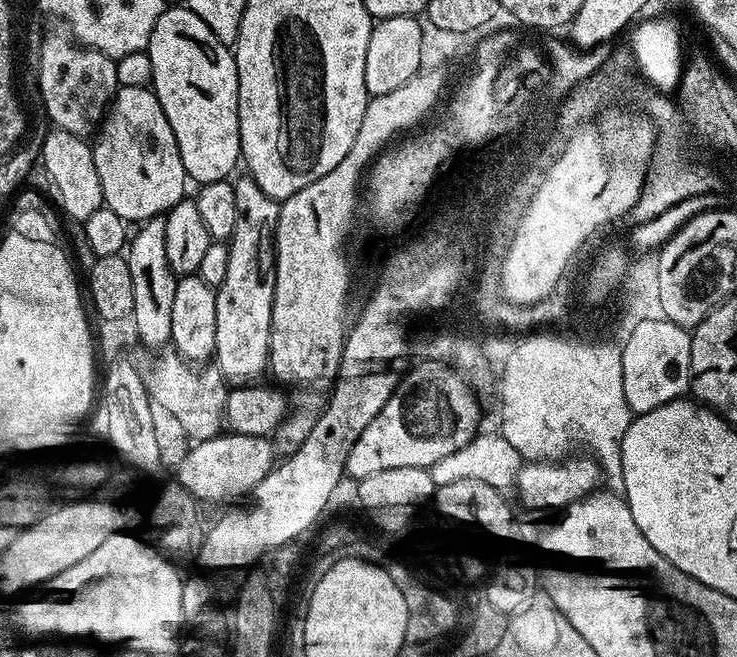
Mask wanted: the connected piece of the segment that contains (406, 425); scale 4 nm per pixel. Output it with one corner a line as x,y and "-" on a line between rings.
424,362
421,368
414,369
412,373
408,372
386,402
386,406
382,406
374,422
370,422
370,426
362,430
358,442
354,442
354,450
348,459
347,475
353,476
353,481
359,482
370,474
378,474
378,470
431,469
432,464
446,458
446,454
454,454
471,444
481,431
480,400
476,397
475,390
468,385
468,380
465,373
437,362

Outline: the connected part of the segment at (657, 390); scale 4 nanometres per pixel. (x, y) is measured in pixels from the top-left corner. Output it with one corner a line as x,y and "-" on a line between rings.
663,318
637,319
630,329
628,341
622,344
620,361
633,413
650,412
671,400
681,399
689,391
693,378
689,329

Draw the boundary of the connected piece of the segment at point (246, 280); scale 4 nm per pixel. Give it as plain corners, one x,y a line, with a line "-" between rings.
250,174
237,175
234,183
236,186
236,201
238,202
238,222
234,226
230,243
228,244
228,253
230,254
230,262
226,270
226,278
216,288
216,351
214,353
214,361
232,380
246,380
248,382
251,376
256,376
260,371
269,367
268,363
268,340
272,337
272,295
274,294
274,286
276,285
276,270
274,267
274,237
276,234
276,223
280,217
280,204
274,198
267,196
258,186
258,182

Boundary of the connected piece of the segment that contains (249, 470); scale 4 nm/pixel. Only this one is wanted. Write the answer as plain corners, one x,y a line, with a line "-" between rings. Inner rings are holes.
221,434
209,440
196,442
174,468
175,483
182,485
197,501
232,500
235,496
251,493
272,471
278,452
271,439
262,436

